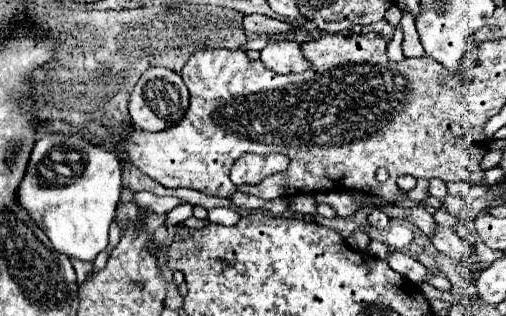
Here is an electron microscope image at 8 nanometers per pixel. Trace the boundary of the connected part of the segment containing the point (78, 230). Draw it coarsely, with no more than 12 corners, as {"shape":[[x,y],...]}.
{"shape":[[39,134],[17,198],[59,252],[107,248],[115,152]]}

